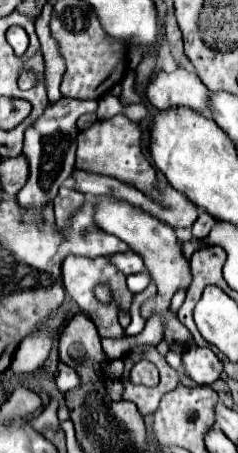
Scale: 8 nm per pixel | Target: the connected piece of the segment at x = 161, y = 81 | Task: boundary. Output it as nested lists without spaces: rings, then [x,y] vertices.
[[[182,67],[174,69],[172,73],[158,71],[156,79],[146,85],[146,97],[156,109],[184,105],[210,117],[206,85],[198,79],[196,73],[190,73]]]

